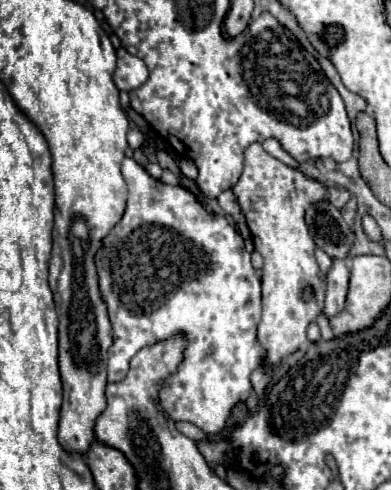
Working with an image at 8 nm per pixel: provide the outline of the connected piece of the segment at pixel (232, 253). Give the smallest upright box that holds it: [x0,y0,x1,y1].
[94,158,266,436]

